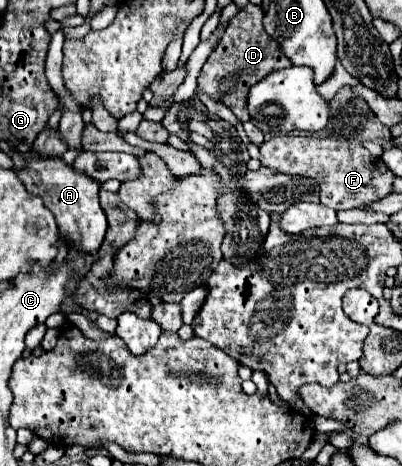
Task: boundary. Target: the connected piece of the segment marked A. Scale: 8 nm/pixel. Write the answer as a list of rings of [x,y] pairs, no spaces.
[[[30,151],[24,153],[28,159],[28,167],[18,171],[18,179],[24,183],[26,191],[30,195],[42,197],[44,205],[52,211],[58,223],[58,233],[60,237],[66,239],[66,243],[82,253],[98,253],[104,233],[106,233],[106,215],[98,203],[98,191],[100,183],[84,177],[82,173],[76,173],[70,165],[66,165],[62,159],[42,159],[34,157]]]

